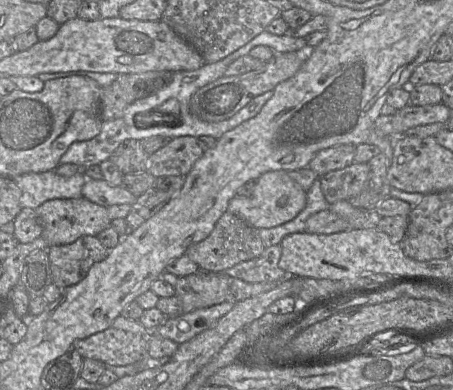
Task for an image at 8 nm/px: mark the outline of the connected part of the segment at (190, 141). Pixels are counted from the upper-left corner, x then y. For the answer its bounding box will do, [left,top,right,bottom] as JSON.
[148,136,204,178]

